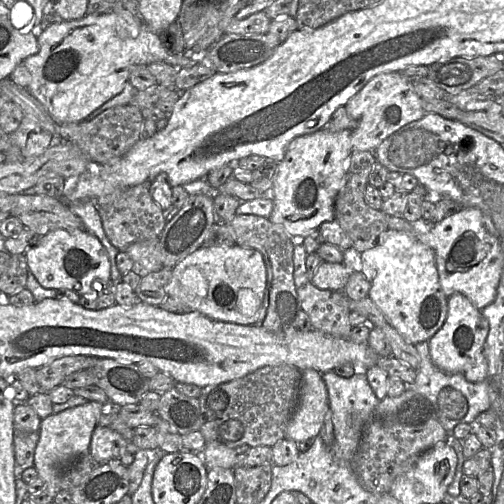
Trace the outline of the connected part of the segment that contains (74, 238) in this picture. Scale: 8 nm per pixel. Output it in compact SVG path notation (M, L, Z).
M56 229L25 252L29 271L44 288L69 289L80 296L99 294L110 280L110 260L99 239L85 229Z

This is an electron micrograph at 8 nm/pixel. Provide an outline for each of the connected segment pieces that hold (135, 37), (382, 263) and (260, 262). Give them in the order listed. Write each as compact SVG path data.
M132 12L87 14L78 20L53 23L37 37L39 51L25 59L26 68L31 74L31 82L27 88L57 123L82 122L93 111L123 91L132 67L148 66L155 62L165 62L176 68L197 64L189 61L188 53L191 50L175 54L163 44L161 39L160 46L147 46L147 34L154 33Z
M388 230L372 248L360 253L362 272L370 282L368 297L410 344L429 339L443 326L448 297L439 281L433 251L412 233Z
M202 246L172 267L172 275L165 286L168 296L192 311L206 317L239 325L254 325L252 316L260 309L267 288L267 269L263 255L258 250L234 246Z

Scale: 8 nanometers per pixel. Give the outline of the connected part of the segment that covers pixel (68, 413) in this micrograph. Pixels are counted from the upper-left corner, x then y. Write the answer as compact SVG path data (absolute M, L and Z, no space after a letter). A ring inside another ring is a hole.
M88 401L83 405L68 408L59 413L41 419L39 440L34 453L34 468L38 472L38 478L42 479L46 488L61 490L61 467L85 454L89 454L89 445L93 430L98 425L98 420L111 405L103 405L95 401Z

